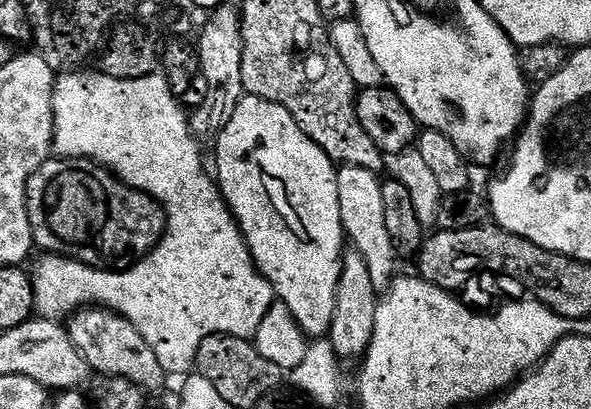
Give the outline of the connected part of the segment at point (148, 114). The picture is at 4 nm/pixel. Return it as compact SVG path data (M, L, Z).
M81 69L78 73L61 73L56 74L53 83L53 148L52 152L58 157L88 157L90 161L96 161L99 165L104 165L107 169L112 169L113 174L125 185L132 189L143 191L151 195L161 205L161 210L165 213L165 229L161 232L161 238L148 253L138 256L132 263L126 264L126 269L117 267L98 267L87 265L84 261L77 261L73 257L63 257L60 255L41 255L37 261L37 266L31 269L33 279L33 307L36 316L41 319L65 319L74 311L82 307L104 307L112 309L120 317L125 317L139 331L155 351L155 359L159 359L159 367L163 367L166 374L181 373L185 375L194 368L193 360L197 354L199 343L207 335L212 333L230 333L236 337L246 339L252 338L253 332L259 327L259 319L267 311L269 304L274 301L275 294L273 287L266 277L262 277L261 272L253 263L253 256L250 255L248 247L245 245L241 233L237 230L237 223L233 220L233 214L229 212L228 205L221 197L221 191L217 187L216 180L212 176L205 174L205 169L201 166L201 153L197 150L199 141L190 132L190 122L187 120L186 110L183 111L177 106L177 101L173 98L170 82L166 80L160 72L153 72L143 75L141 78L113 78L100 71L88 73L87 70Z

